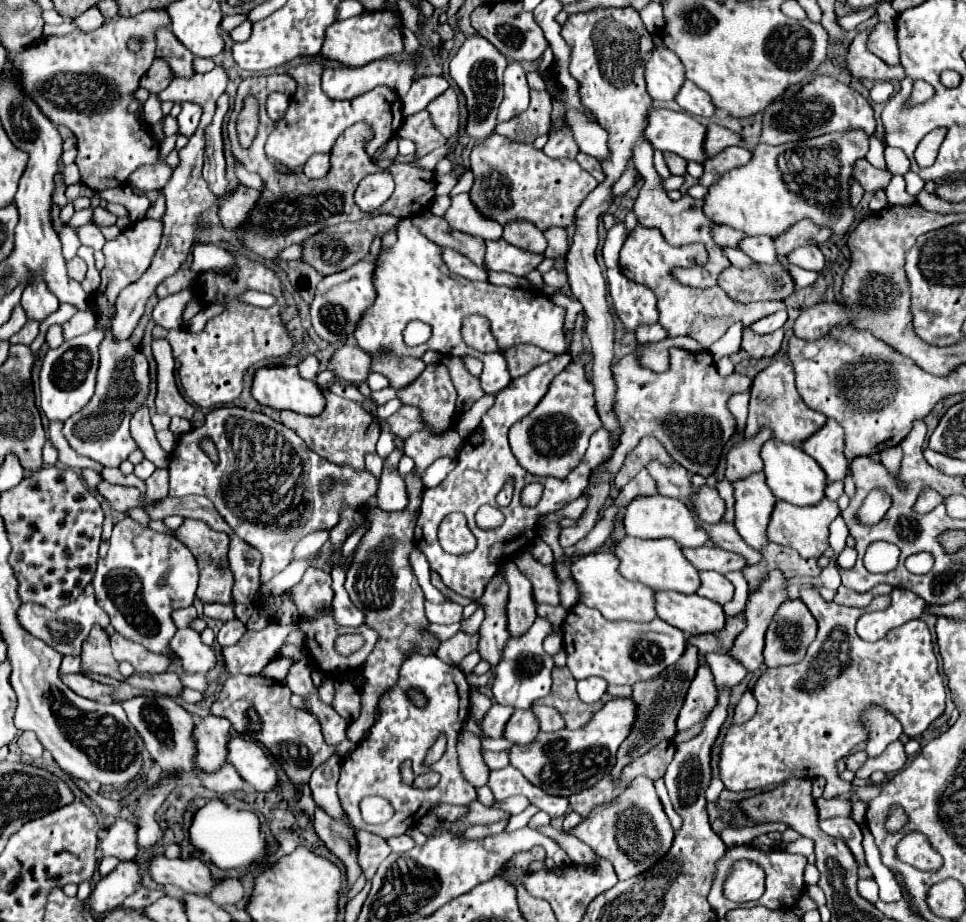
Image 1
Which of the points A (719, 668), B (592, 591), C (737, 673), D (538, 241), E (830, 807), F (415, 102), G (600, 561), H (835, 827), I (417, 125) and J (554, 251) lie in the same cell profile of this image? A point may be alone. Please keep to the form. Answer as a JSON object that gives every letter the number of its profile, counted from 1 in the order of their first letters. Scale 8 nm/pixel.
{"A":1,"B":2,"C":1,"D":3,"E":4,"F":5,"G":2,"H":6,"I":7,"J":8}

